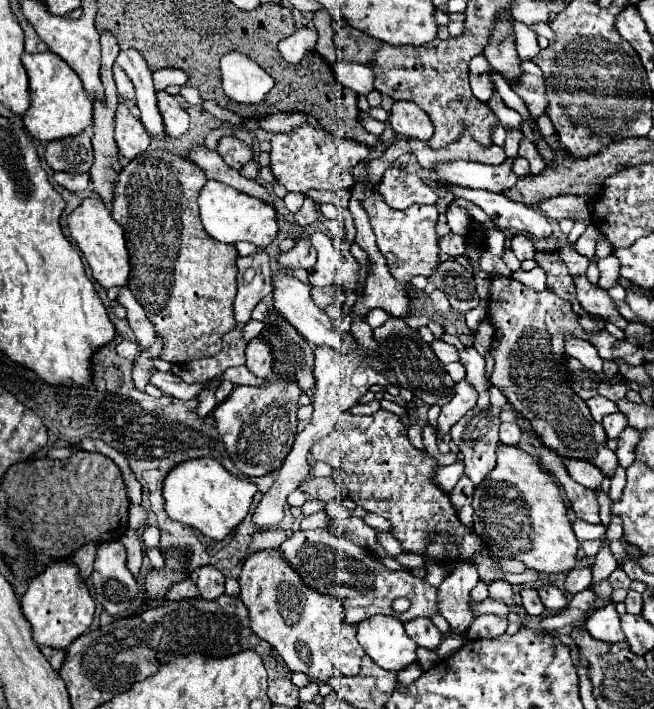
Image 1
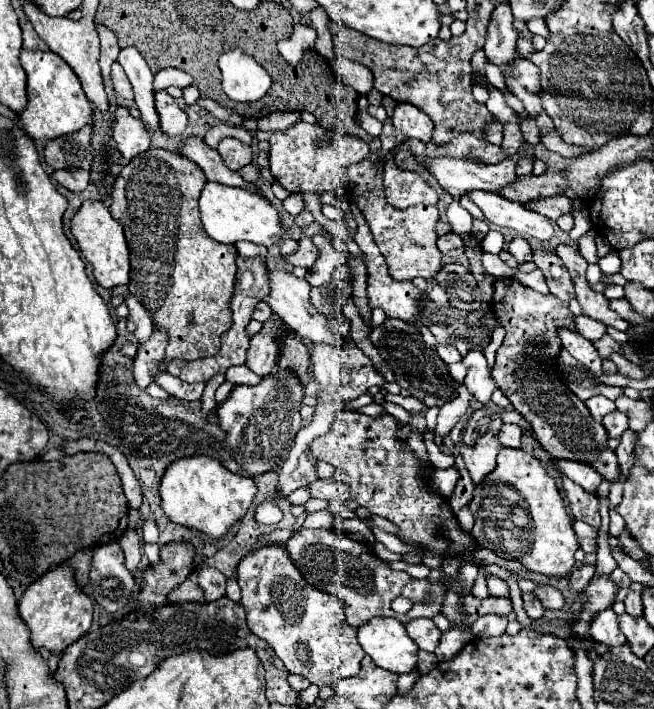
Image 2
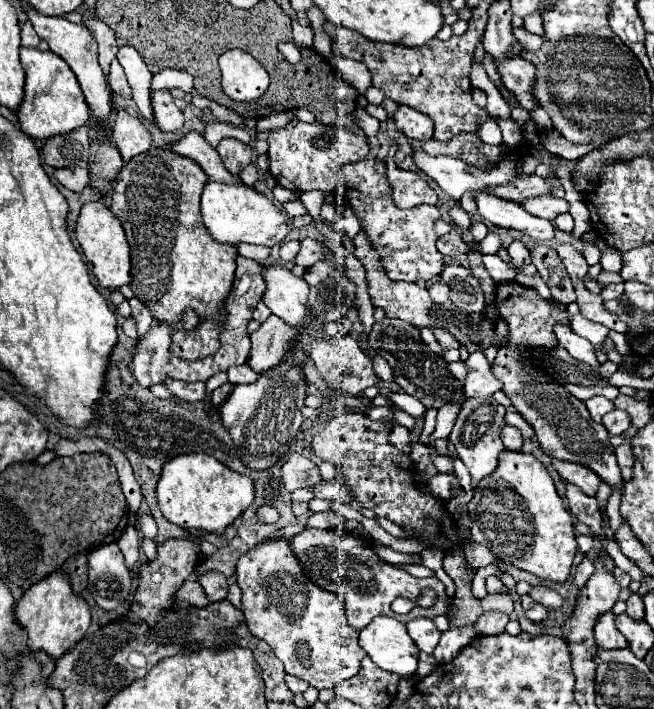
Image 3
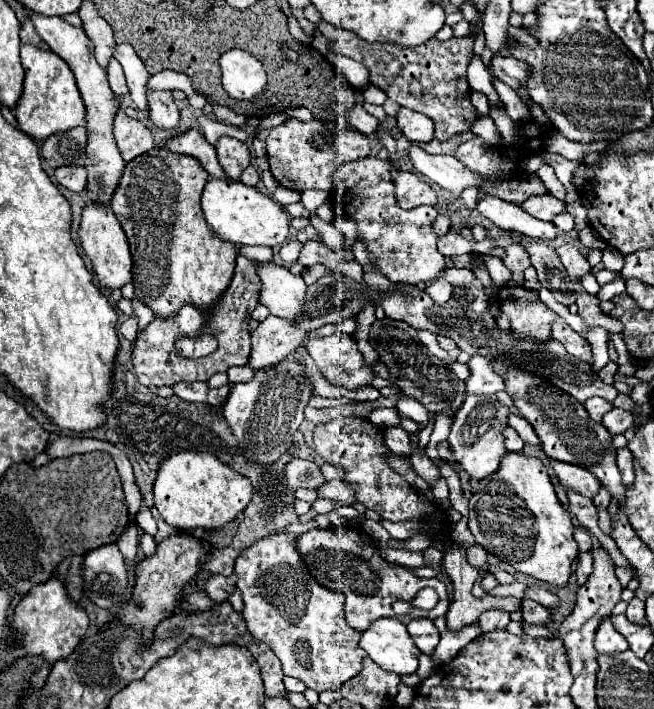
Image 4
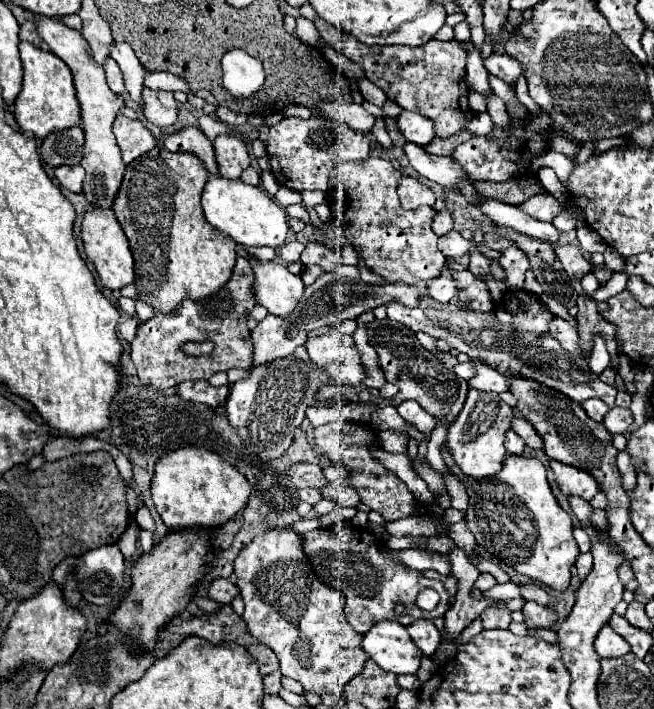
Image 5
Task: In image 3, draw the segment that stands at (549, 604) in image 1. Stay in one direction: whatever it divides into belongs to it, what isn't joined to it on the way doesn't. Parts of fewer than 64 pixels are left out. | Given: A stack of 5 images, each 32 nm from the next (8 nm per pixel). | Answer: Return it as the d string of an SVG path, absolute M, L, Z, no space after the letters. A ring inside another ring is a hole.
M534 586L534 588L528 592L528 596L532 596L536 602L540 602L542 606L546 606L548 610L556 610L556 608L560 608L562 602L564 602L558 592L554 592L554 590L546 588L546 586Z

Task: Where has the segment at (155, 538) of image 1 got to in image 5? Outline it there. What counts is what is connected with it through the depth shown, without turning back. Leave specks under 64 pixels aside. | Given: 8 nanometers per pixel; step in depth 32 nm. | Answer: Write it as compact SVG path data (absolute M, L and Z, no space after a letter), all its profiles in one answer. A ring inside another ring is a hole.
M140 504L138 510L136 510L136 522L138 522L140 528L154 530L154 520L152 520L152 516L150 516L150 512L148 512L148 508L144 504Z

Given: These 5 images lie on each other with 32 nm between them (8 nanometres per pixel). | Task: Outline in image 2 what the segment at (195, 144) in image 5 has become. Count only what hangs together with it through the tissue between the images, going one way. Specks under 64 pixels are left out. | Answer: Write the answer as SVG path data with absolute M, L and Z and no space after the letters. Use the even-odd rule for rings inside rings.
M188 136L186 142L178 148L182 156L190 158L192 162L196 162L204 172L206 172L206 178L212 180L212 182L220 182L220 184L228 184L228 186L238 186L238 188L246 188L246 190L252 190L252 192L258 192L258 188L254 184L248 184L240 178L238 172L230 172L220 154L210 148L202 138L196 138L196 136Z

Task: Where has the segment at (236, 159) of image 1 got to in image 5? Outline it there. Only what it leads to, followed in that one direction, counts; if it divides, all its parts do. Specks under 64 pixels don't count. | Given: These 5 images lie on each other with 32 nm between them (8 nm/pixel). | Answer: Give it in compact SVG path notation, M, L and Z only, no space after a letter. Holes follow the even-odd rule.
M220 134L220 136L216 136L216 140L212 144L214 144L220 176L240 178L242 170L250 166L250 156L248 156L246 144L232 134Z

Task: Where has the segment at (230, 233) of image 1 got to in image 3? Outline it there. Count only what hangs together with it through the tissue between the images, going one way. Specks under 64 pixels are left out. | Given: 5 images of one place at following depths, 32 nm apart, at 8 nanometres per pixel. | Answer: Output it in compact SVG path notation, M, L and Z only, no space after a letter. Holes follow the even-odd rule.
M210 180L202 192L202 220L208 232L218 242L228 244L248 242L248 244L274 246L282 244L288 234L288 214L276 208L270 198L244 184L224 184Z

